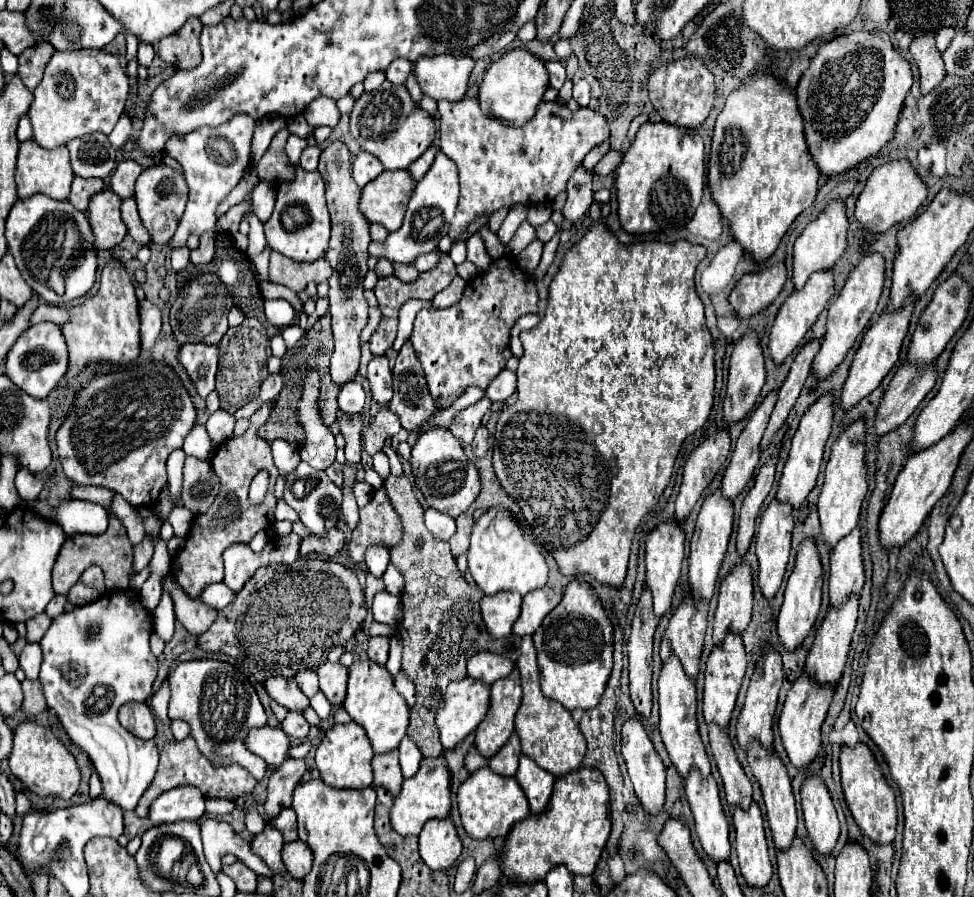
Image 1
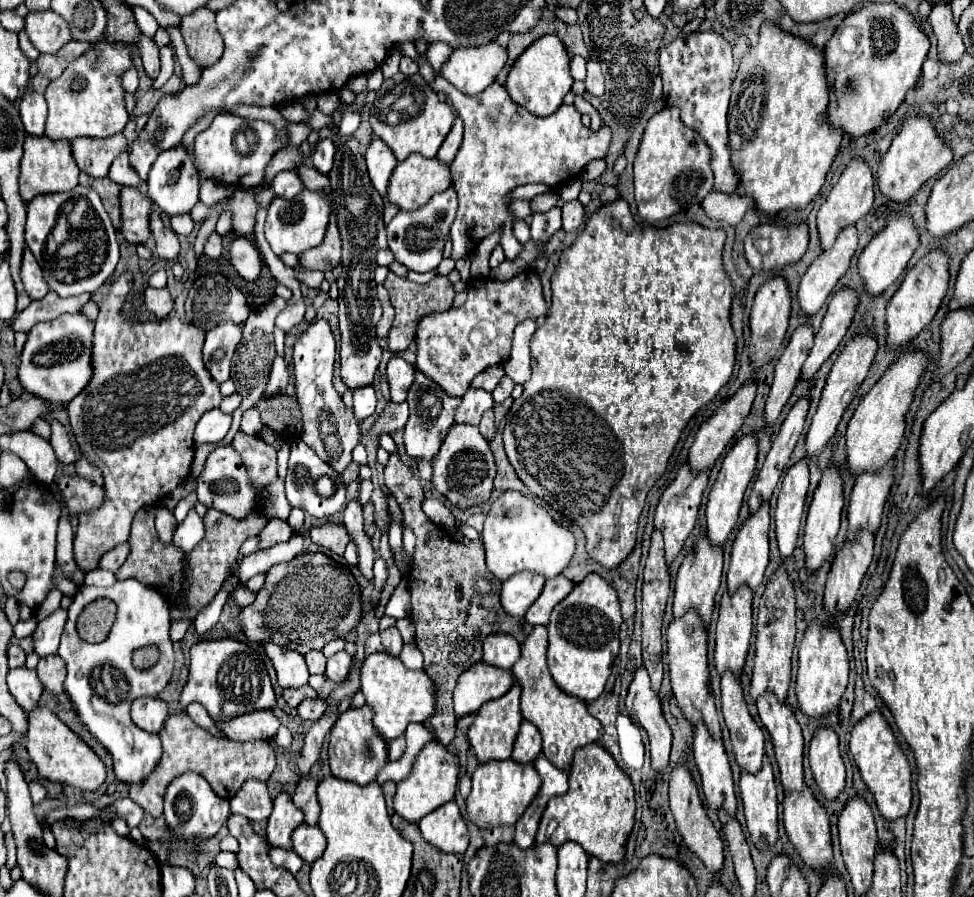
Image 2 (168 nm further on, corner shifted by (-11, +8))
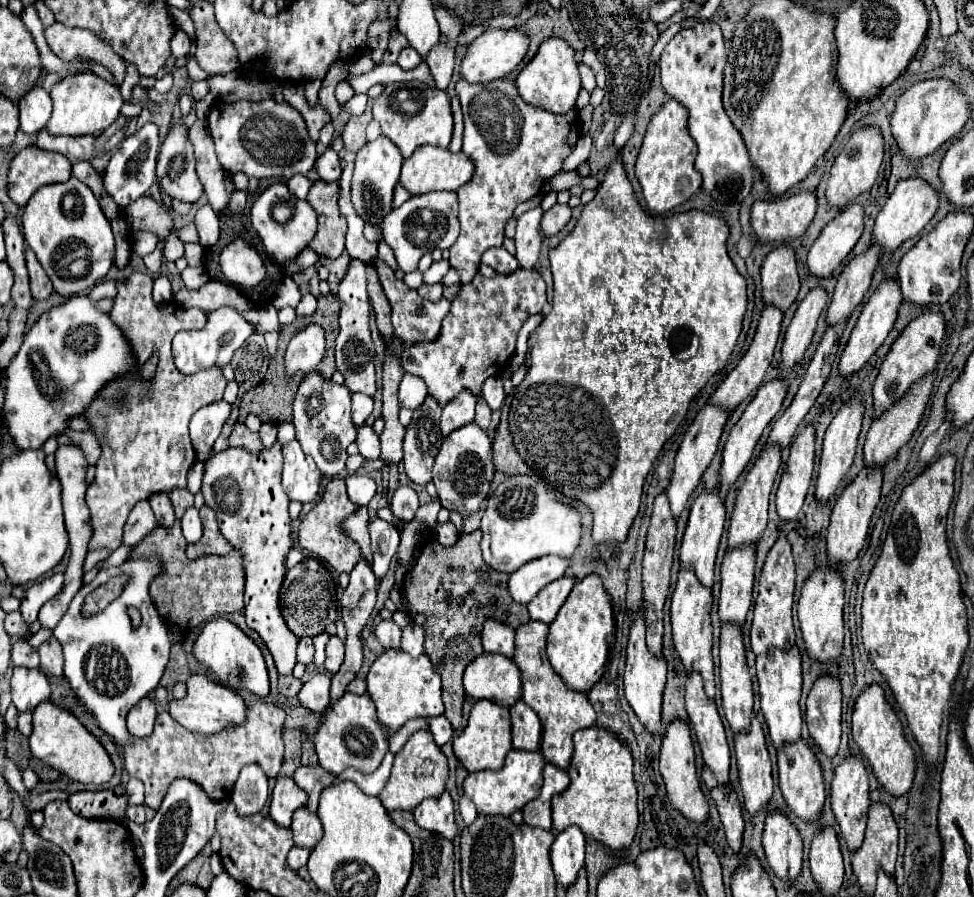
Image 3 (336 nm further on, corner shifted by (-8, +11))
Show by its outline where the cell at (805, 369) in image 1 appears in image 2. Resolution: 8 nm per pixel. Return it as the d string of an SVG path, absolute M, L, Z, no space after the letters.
M842 288L840 292L834 294L828 306L828 312L822 320L820 332L816 334L810 356L804 362L804 368L802 368L804 380L814 376L814 372L822 366L822 362L826 362L828 356L836 350L836 346L842 342L846 330L852 324L856 304L858 304L858 294L852 288Z

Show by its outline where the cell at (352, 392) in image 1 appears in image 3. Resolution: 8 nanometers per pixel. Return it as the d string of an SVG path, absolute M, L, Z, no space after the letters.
M353 393L353 421L357 427L365 423L371 411L373 411L373 397L363 395L363 393Z

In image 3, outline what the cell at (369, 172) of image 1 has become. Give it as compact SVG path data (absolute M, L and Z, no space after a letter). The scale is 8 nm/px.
M381 135L375 141L365 143L357 151L355 159L355 173L351 181L351 201L355 205L355 211L365 219L369 225L381 225L381 219L391 211L391 199L393 199L393 189L399 179L403 157L399 149L385 137Z

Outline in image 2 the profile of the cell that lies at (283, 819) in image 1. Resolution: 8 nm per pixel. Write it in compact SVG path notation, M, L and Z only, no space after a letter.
M304 776L302 780L298 780L296 790L294 790L294 798L292 798L294 804L306 814L304 822L310 826L318 824L318 816L320 816L316 788L318 788L318 780L314 780L312 776Z

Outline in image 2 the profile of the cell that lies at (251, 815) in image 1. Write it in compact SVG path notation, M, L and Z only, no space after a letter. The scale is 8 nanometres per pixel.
M246 780L246 784L242 784L242 788L230 800L230 806L234 814L240 814L250 822L268 820L272 814L272 798L266 784L260 780Z

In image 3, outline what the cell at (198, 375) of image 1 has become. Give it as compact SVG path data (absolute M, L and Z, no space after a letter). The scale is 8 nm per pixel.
M217 309L215 313L209 313L207 325L201 331L181 331L173 339L173 357L175 365L183 373L197 373L209 367L225 367L233 353L239 349L239 345L253 333L253 325L245 321L235 309Z

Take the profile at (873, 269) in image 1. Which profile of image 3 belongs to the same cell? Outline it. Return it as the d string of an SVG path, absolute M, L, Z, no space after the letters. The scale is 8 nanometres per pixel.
M907 179L907 181L901 181L895 187L895 191L891 193L891 197L887 199L887 203L883 205L883 209L877 215L877 219L875 219L871 243L881 249L881 255L889 255L889 253L897 251L907 239L917 237L921 233L921 229L935 215L937 203L939 203L937 193L923 179Z

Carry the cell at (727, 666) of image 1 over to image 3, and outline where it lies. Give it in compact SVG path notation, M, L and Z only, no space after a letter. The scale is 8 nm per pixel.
M739 547L725 555L721 565L721 593L719 593L719 621L723 625L743 627L753 591L755 577L755 549Z

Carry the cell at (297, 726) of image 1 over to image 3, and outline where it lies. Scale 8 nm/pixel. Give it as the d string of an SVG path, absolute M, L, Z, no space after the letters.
M317 673L299 691L299 695L297 695L299 703L313 713L315 713L315 709L319 709L319 713L321 713L329 705L329 685L331 685L331 679L325 673Z

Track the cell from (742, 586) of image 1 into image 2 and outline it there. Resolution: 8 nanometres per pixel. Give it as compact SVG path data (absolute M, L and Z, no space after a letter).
M766 502L756 512L750 512L736 532L728 566L730 592L742 584L748 584L752 590L760 586L768 566L768 528L770 506Z

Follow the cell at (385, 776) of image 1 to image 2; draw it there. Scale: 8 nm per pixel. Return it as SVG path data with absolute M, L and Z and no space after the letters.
M400 736L398 740L388 742L388 756L390 756L390 760L398 760L404 754L404 750L406 750L406 738L404 736Z

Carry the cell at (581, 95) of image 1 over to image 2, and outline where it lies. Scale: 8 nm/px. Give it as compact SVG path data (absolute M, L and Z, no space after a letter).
M590 60L588 62L588 76L586 76L586 88L592 96L602 96L604 94L604 74L602 74L602 68L598 62Z

